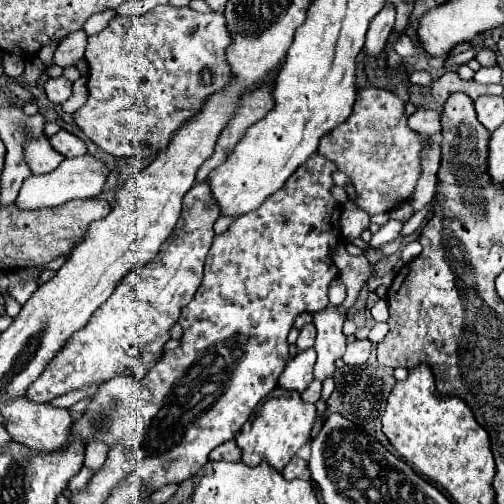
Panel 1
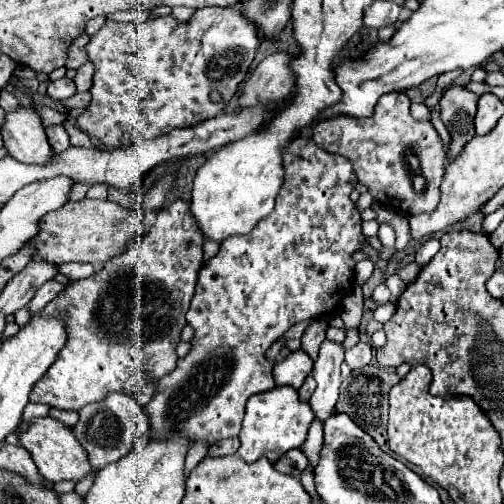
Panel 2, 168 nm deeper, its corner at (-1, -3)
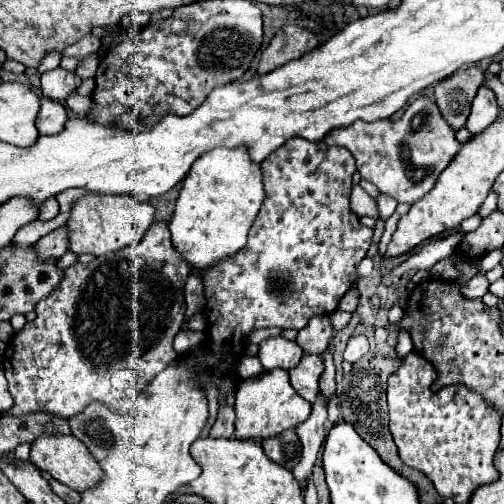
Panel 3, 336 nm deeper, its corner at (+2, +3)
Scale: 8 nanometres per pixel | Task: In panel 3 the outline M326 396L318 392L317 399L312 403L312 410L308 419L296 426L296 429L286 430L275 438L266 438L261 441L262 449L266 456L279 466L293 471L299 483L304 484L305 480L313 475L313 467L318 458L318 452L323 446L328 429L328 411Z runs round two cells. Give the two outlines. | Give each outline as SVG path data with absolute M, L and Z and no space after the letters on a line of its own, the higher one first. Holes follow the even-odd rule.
M318 392L317 399L312 403L312 410L308 419L296 426L296 435L302 444L302 457L294 467L293 474L299 483L313 475L313 467L318 458L318 452L323 446L328 429L328 411L326 396Z
M295 429L286 430L275 438L266 438L261 444L270 460L290 471L293 471L302 457L302 444Z

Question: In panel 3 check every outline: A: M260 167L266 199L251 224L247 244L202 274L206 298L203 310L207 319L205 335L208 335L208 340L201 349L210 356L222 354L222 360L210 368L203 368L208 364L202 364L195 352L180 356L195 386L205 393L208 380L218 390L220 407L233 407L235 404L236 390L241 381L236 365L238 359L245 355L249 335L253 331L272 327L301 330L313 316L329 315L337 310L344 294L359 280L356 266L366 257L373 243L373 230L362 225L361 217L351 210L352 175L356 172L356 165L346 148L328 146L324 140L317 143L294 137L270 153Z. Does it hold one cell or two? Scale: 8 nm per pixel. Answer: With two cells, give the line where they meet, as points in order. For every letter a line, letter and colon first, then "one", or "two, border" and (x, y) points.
A: one

